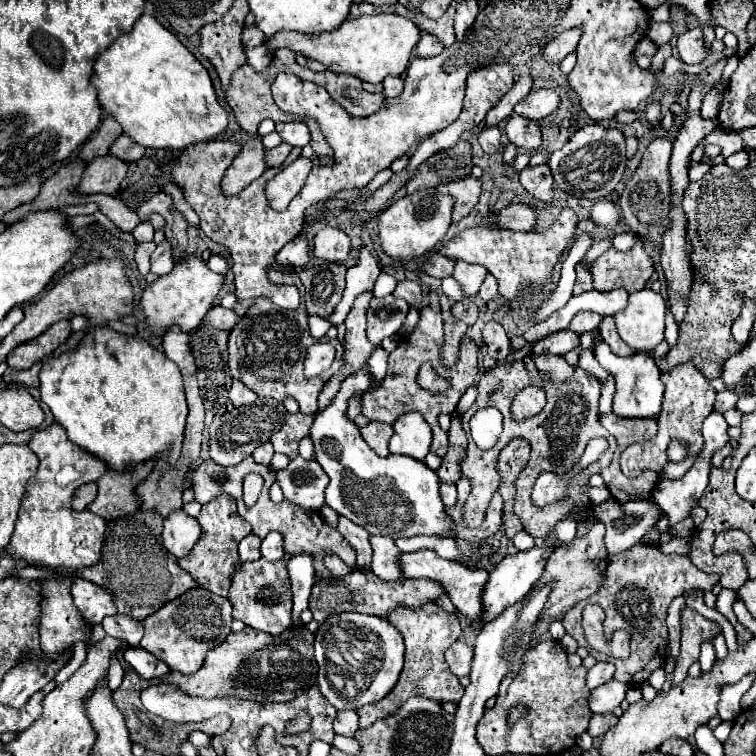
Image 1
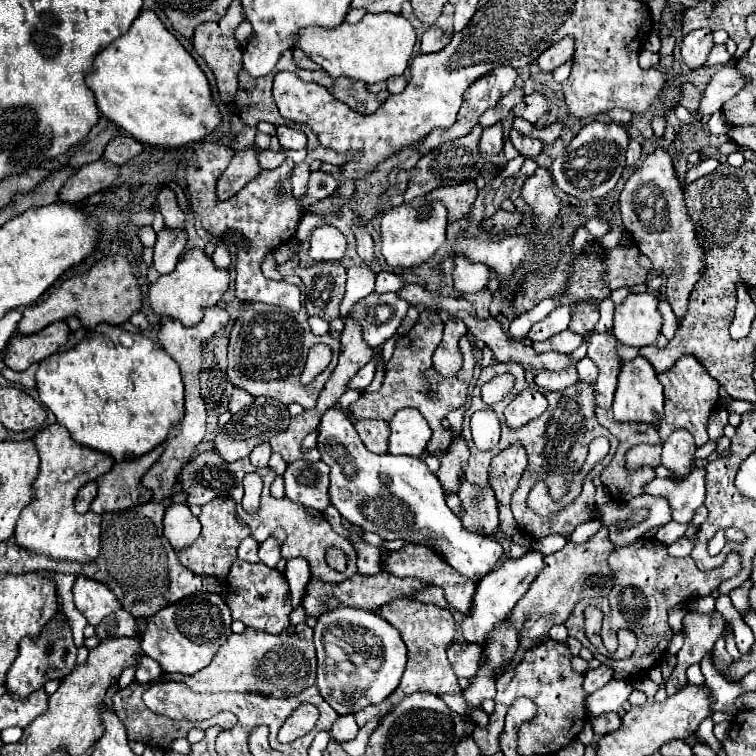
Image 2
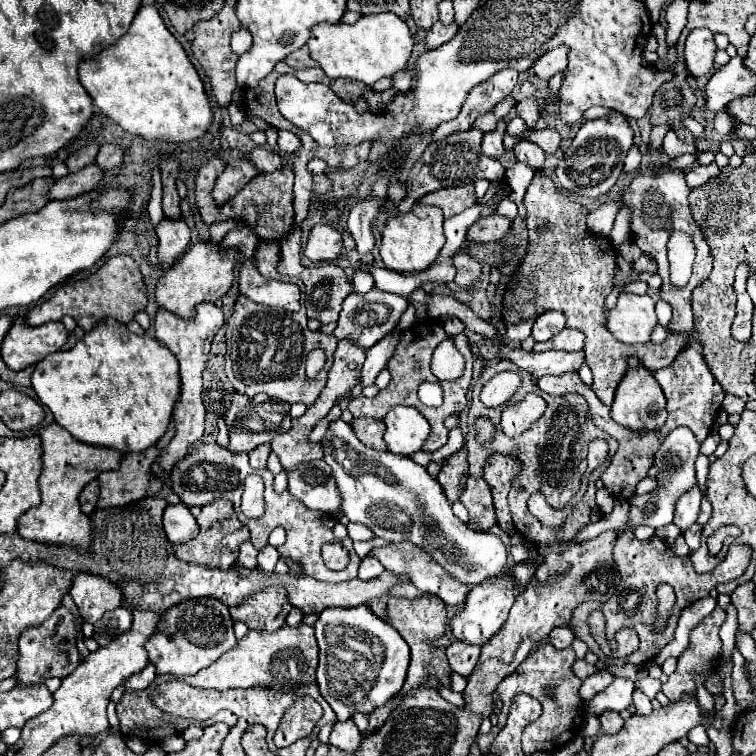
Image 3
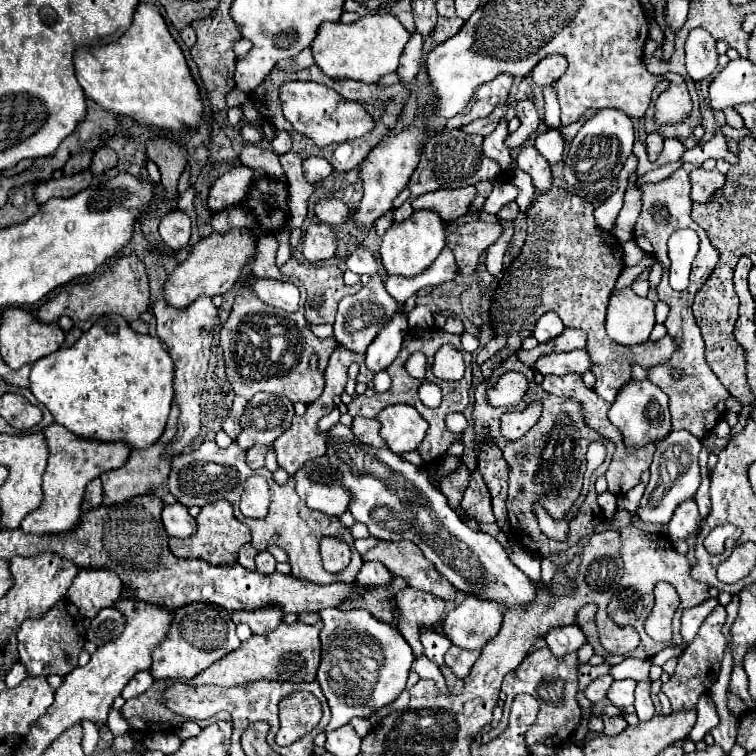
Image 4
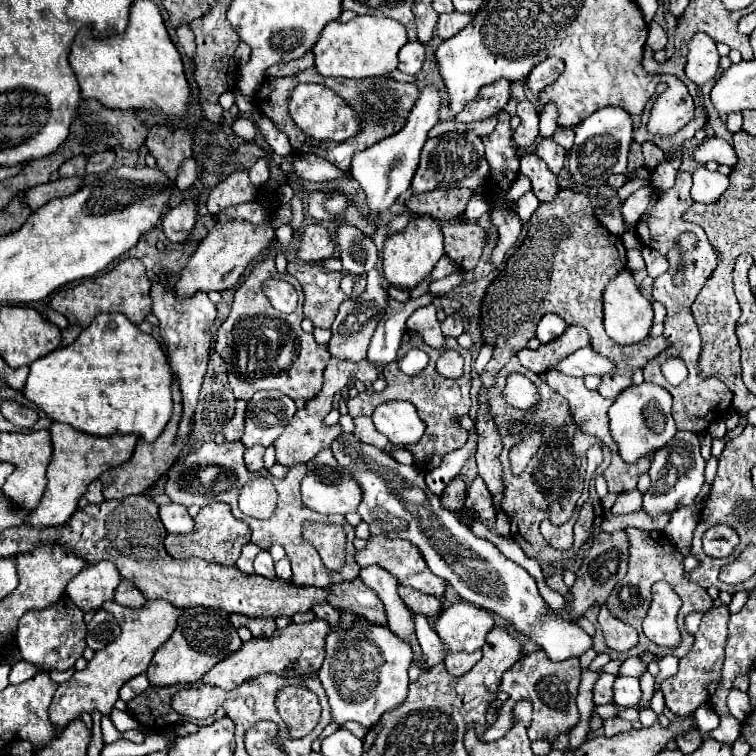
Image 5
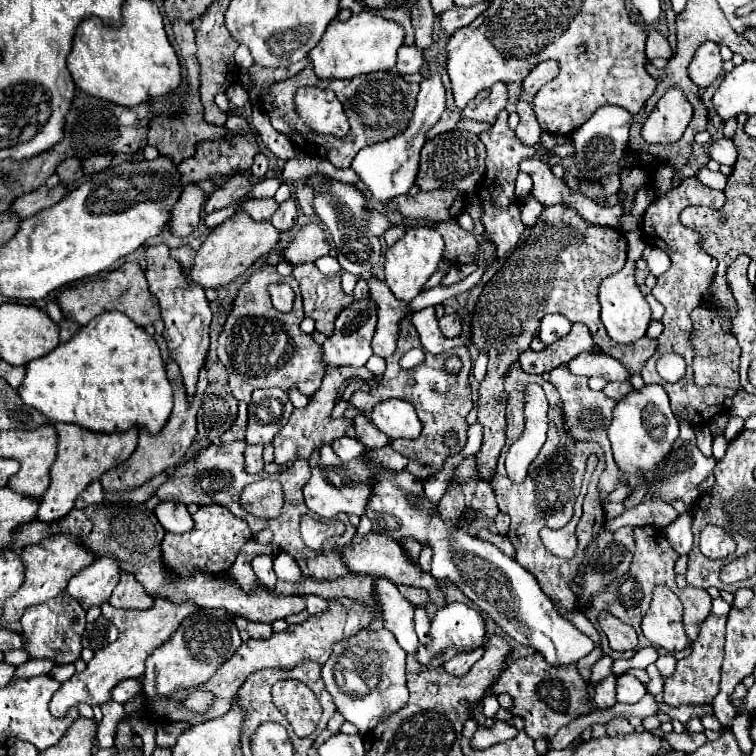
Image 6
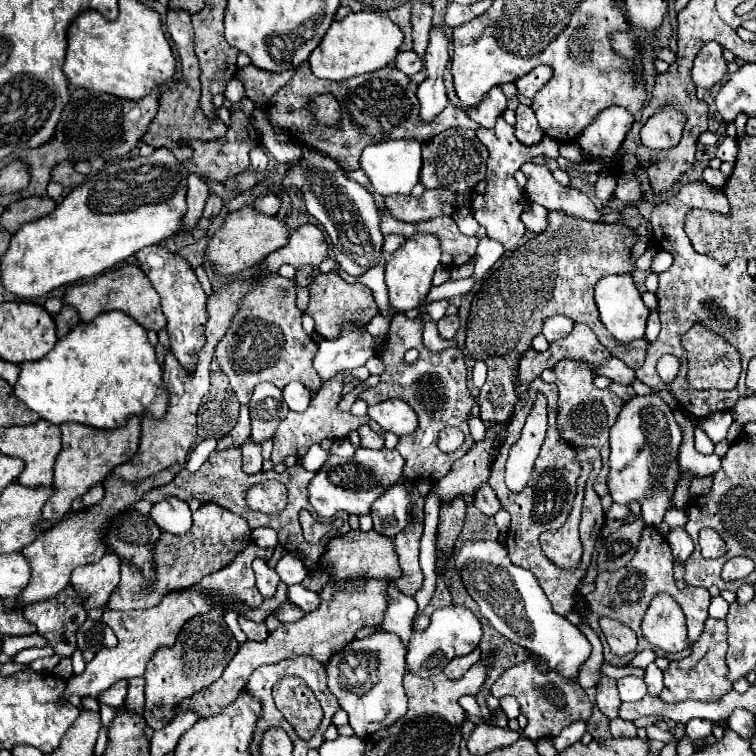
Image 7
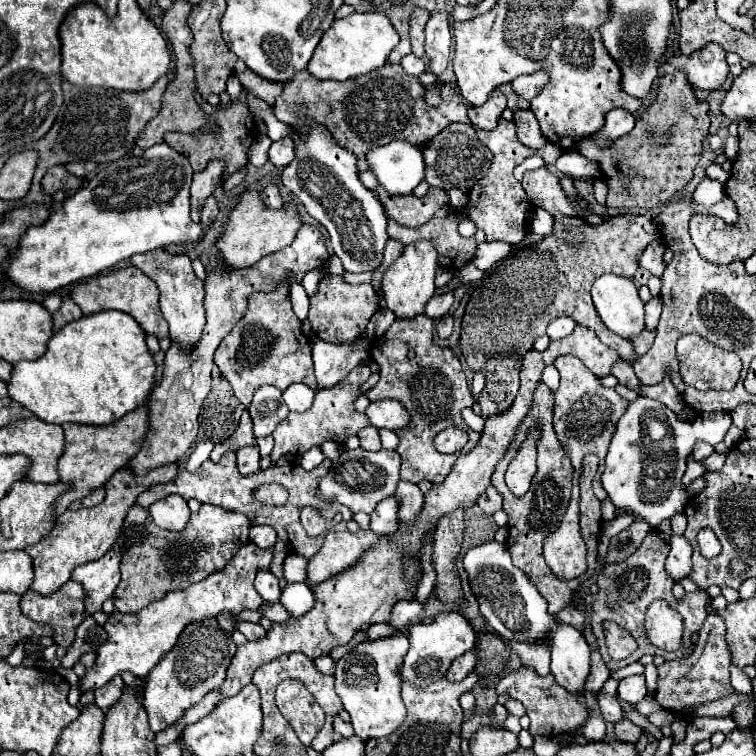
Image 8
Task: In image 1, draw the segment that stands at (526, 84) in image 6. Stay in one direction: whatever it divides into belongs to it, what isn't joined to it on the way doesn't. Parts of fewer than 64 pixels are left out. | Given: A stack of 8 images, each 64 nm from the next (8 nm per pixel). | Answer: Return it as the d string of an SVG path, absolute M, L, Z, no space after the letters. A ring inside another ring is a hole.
M568 28L564 34L556 36L546 48L544 48L544 58L548 62L562 62L566 54L576 50L576 44L580 40L580 28Z

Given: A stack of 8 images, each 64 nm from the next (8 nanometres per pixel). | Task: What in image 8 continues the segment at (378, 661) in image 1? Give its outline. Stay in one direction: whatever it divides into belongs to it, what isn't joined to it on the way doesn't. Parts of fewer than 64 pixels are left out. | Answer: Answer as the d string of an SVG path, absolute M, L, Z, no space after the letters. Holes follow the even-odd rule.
M296 582L296 584L288 584L284 588L280 602L292 614L292 618L298 618L312 608L314 594L312 594L312 588L306 582ZM394 634L388 638L368 640L354 646L346 656L336 660L334 688L344 708L350 714L356 736L362 740L390 736L406 718L406 708L400 696L400 664L408 652L408 638Z

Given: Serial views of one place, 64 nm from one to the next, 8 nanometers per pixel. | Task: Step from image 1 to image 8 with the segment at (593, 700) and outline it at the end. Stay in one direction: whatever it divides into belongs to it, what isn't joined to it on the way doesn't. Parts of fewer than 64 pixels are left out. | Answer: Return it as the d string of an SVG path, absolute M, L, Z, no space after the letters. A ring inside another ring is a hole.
M628 676L628 678L622 678L618 684L618 696L630 704L640 702L646 694L648 690L646 690L644 676Z

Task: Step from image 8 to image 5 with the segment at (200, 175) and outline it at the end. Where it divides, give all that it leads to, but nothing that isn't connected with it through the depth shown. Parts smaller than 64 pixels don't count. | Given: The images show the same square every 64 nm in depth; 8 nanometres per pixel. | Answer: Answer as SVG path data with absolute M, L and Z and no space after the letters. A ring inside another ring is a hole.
M194 202L180 204L172 208L164 218L162 218L162 232L170 242L184 242L194 226L196 220L196 206Z

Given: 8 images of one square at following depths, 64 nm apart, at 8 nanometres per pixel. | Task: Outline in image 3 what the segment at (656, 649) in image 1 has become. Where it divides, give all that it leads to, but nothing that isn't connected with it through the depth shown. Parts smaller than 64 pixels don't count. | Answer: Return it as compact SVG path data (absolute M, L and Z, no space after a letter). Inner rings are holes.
M624 532L624 536L620 536L616 540L616 546L614 546L614 562L616 562L616 568L618 568L620 578L622 578L620 586L618 586L618 594L614 596L614 600L608 600L604 604L596 604L596 602L580 604L580 608L576 608L576 612L570 620L570 628L572 628L572 632L576 632L576 638L586 640L588 612L594 608L602 610L602 614L606 616L608 628L630 626L638 632L638 636L642 640L640 648L634 654L630 654L624 660L608 660L608 666L614 666L614 664L618 664L618 666L622 666L622 664L642 666L642 664L654 660L656 654L674 638L674 628L676 628L674 618L668 618L664 632L652 632L654 624L656 624L656 588L660 584L670 584L676 592L676 604L672 608L680 608L680 612L682 612L688 604L696 602L700 598L706 598L710 594L710 590L718 586L718 582L730 582L730 580L738 578L740 572L744 572L748 566L748 556L750 556L748 546L732 544L732 550L726 554L726 558L722 560L722 564L716 570L712 570L708 574L698 574L688 556L684 556L684 558L674 556L670 546L662 540L658 540L656 536L652 536L648 542L640 542L632 536L632 532Z

